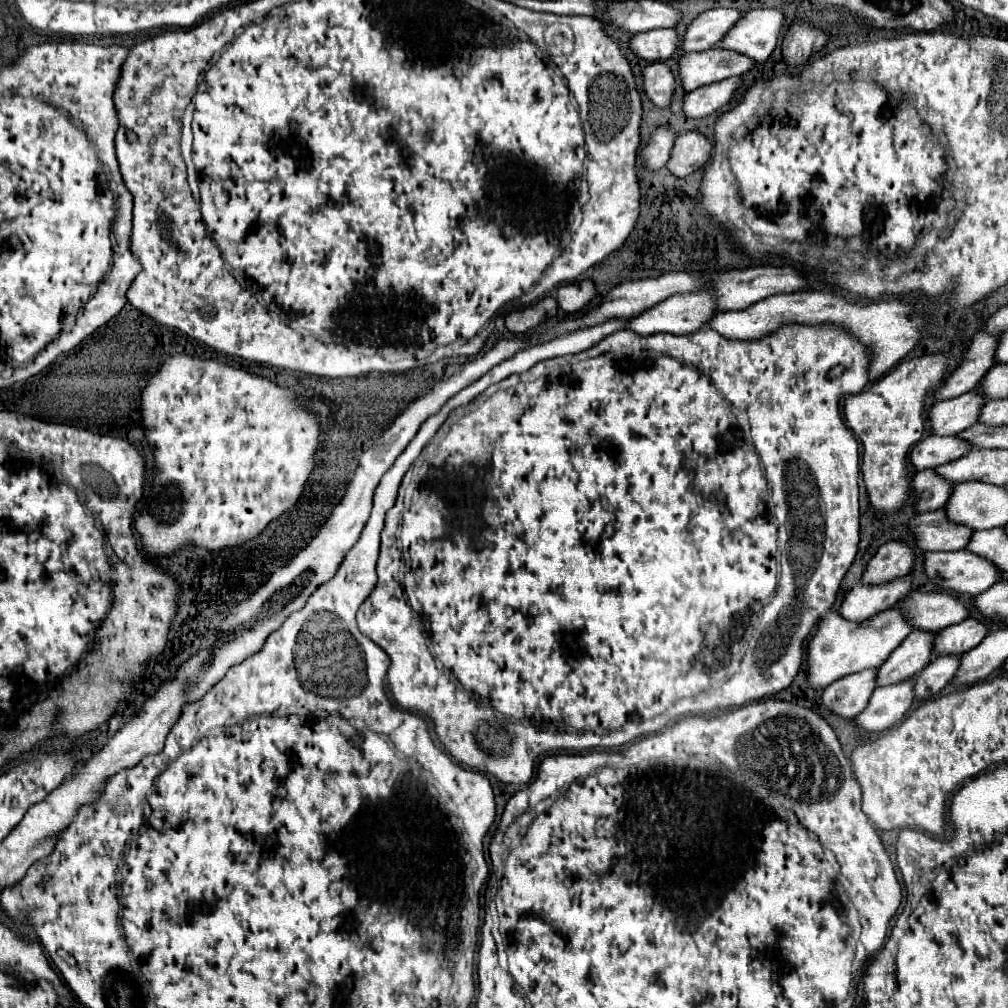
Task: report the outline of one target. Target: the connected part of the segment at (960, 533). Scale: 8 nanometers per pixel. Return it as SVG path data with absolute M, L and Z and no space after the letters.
M941 510L913 516L909 520L909 532L915 538L917 548L923 552L963 550L973 534L969 528L951 528L951 524L945 524Z

